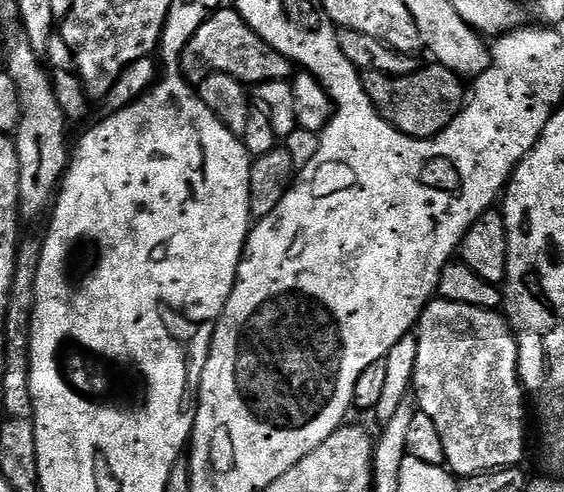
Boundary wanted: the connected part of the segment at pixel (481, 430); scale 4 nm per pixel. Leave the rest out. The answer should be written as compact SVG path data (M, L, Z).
M443 298L431 300L426 303L426 309L422 317L418 319L416 327L418 347L416 348L416 368L414 369L414 381L412 383L412 398L417 409L432 419L436 429L440 432L440 440L444 440L444 456L446 466L455 475L483 474L485 470L505 470L519 465L518 462L526 454L526 406L528 410L528 395L522 389L522 381L518 375L518 341L514 339L514 332L510 329L510 323L498 310L485 310L484 308L472 308L472 304L456 304Z

